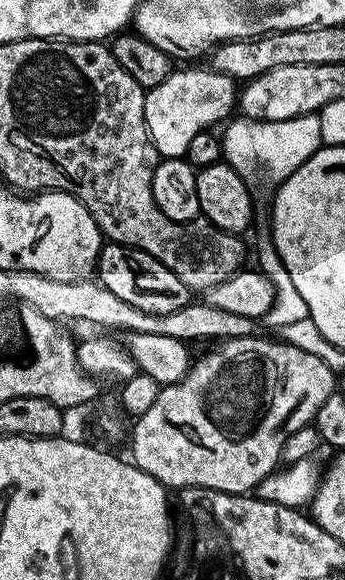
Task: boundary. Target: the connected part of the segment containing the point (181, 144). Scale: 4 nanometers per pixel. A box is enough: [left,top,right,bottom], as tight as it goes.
[145,66,239,158]

